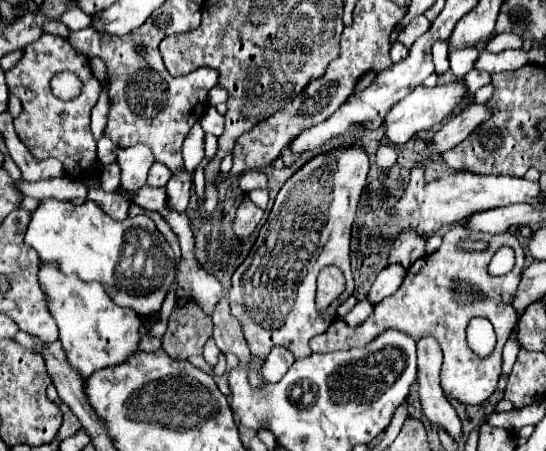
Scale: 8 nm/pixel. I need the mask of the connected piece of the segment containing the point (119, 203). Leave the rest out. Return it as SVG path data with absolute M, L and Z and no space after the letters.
M88 186L88 188L89 194L87 199L97 200L111 218L115 218L115 220L125 220L125 218L127 218L129 202L127 202L121 194L117 194L117 192L107 194L107 192L103 192L101 188L91 188L90 186Z

